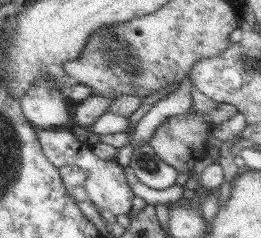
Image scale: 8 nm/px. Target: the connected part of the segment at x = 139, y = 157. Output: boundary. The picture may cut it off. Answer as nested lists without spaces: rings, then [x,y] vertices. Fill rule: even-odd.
[[[150,144],[134,149],[129,166],[132,167],[136,177],[152,189],[172,187],[176,184],[176,178],[179,175],[177,169],[156,155]]]

